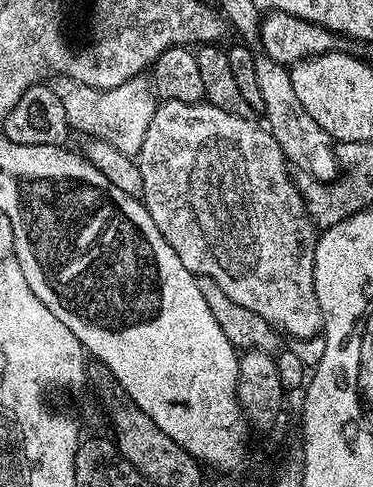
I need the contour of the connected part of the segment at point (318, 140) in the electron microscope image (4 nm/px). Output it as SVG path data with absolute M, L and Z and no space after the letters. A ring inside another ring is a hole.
M261 56L257 58L255 73L259 76L259 92L263 95L264 121L273 139L279 144L279 148L285 154L290 163L293 162L308 177L320 182L331 182L338 177L337 152L334 139L329 133L307 113L307 108L299 104L299 96L295 96L295 87L291 85L290 67L282 62L276 62L270 58ZM269 121L269 122L268 122Z

